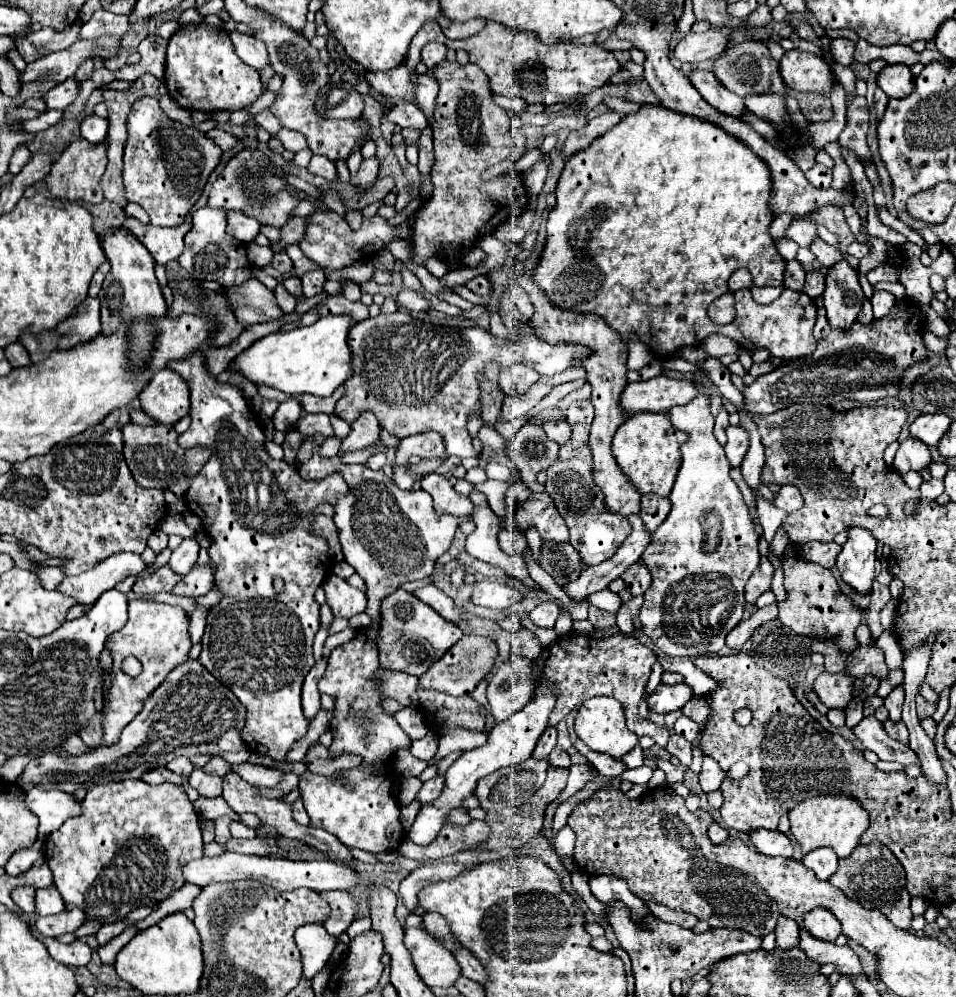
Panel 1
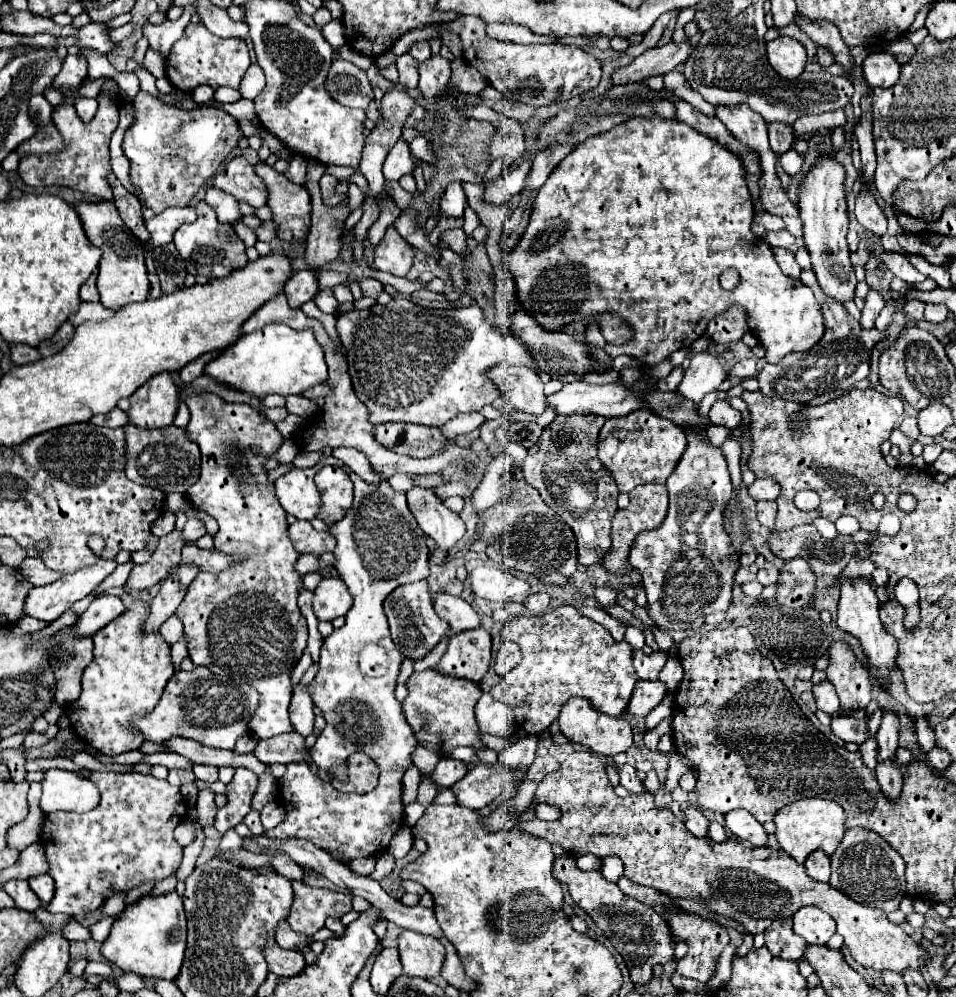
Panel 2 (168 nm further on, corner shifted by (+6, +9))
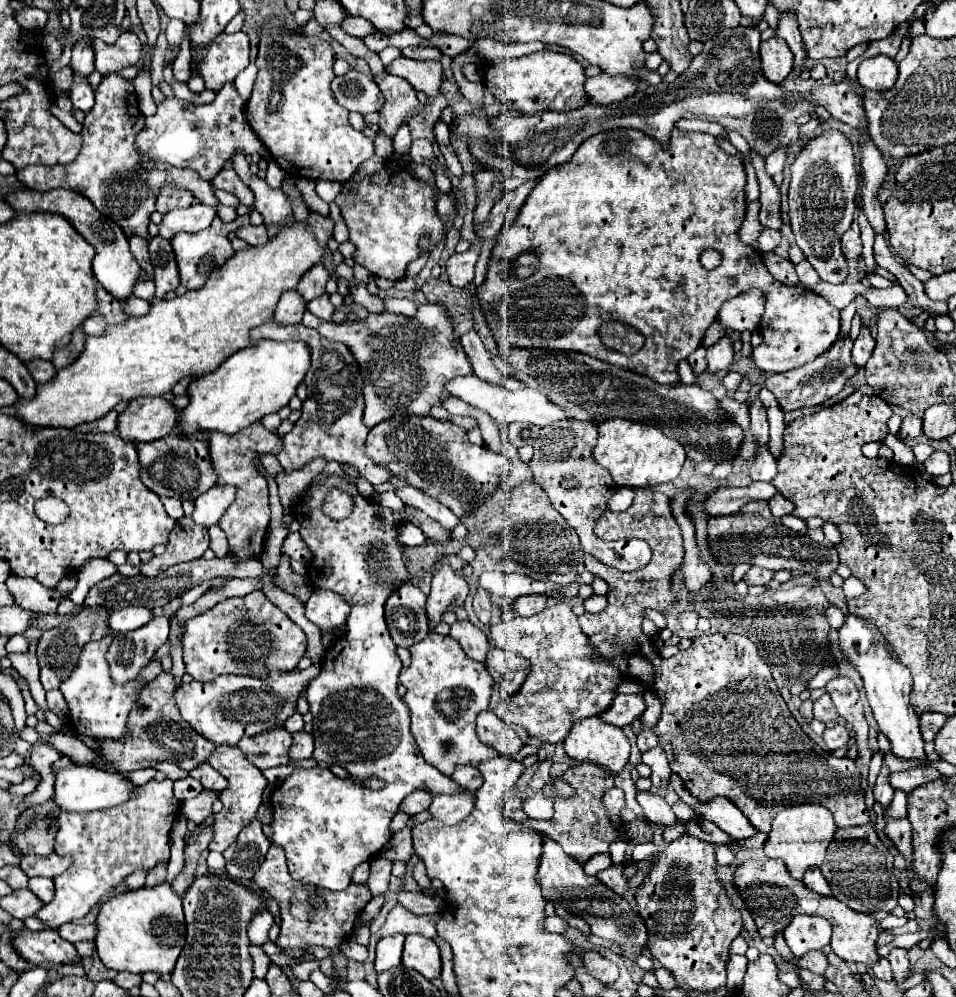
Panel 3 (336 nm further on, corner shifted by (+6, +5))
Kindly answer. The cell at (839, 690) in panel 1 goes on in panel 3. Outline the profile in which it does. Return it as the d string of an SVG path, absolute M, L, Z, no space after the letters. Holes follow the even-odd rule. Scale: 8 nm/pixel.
M827 692L819 700L815 700L815 718L821 720L821 722L831 722L831 720L839 718L839 714L837 714Z

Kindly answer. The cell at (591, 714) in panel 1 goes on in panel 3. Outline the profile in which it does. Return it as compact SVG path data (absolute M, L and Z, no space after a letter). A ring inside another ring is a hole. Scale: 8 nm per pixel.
M599 716L579 720L563 740L565 752L577 762L595 762L609 772L619 772L627 760L631 744L619 726L603 722Z

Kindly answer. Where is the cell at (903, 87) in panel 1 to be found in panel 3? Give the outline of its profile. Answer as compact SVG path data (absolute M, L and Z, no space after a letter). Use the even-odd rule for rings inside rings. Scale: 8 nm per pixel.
M873 56L859 64L857 80L865 90L891 90L897 82L897 64L889 56Z

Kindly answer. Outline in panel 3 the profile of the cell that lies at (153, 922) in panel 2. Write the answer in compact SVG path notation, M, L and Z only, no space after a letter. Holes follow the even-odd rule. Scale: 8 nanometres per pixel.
M167 882L155 888L139 888L135 892L113 896L101 906L97 928L97 954L107 968L117 972L157 972L161 978L169 978L185 944L185 918L181 898Z

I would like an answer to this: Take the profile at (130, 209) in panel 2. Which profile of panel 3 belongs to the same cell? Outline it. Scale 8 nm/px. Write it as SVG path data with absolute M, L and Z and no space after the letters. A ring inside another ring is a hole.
M137 234L129 236L129 244L131 244L131 252L137 258L139 266L149 274L149 278L153 278L153 266L149 262L149 250L147 250L147 240L139 238Z

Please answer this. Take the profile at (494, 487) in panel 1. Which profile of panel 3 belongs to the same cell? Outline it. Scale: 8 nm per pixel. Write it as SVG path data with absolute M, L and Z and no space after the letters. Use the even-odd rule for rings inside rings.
M267 320L261 326L255 326L251 330L251 340L257 342L259 338L271 338L271 340L303 340L311 348L311 368L307 372L305 384L309 390L309 398L303 402L301 418L293 426L289 434L283 436L283 450L277 454L277 460L281 466L291 472L301 466L305 466L309 460L323 456L325 460L337 460L353 464L359 474L369 480L373 486L385 484L393 478L393 474L381 466L377 466L371 458L365 454L365 438L369 428L363 424L363 382L357 368L357 362L353 360L347 346L339 342L331 342L323 338L313 328L307 328L303 324L283 326L275 320Z

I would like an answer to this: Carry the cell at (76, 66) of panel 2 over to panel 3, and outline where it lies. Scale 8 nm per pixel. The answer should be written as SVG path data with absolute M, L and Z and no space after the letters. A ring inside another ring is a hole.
M83 42L79 46L73 46L73 56L71 56L71 68L75 74L81 76L89 76L93 72L93 54L91 54L91 46L83 46Z

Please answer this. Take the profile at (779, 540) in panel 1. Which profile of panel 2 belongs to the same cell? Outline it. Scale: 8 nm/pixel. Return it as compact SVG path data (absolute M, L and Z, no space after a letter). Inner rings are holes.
M765 563L764 567L759 569L757 574L757 580L761 583L764 587L774 584L779 576L778 569L771 563Z

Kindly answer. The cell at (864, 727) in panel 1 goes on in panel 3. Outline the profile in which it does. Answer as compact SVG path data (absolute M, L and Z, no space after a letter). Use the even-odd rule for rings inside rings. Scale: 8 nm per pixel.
M837 724L837 726L833 726L833 728L827 728L827 730L823 732L823 738L825 738L825 742L827 742L827 748L829 748L829 750L835 750L835 748L847 746L849 740L851 740L851 734L849 734L849 730L847 730L845 726Z

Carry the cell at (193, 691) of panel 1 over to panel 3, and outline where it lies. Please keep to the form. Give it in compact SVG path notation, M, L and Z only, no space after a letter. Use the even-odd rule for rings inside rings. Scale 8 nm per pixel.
M309 666L307 670L293 670L283 674L271 674L267 682L247 676L219 676L211 682L191 682L181 684L175 694L175 706L179 708L183 720L205 740L221 746L237 746L243 736L255 736L261 730L271 728L277 722L287 720L295 712L295 702L303 686L319 674L319 666Z

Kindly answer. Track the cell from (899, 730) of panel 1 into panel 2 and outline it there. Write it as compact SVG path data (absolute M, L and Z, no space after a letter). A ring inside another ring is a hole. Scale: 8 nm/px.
M887 762L877 766L877 782L883 790L883 794L887 794L889 798L899 798L899 790L903 786L903 776L899 772L899 762Z

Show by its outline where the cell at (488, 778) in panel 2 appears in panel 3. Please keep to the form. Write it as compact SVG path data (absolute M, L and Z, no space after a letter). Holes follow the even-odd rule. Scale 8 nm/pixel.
M457 792L457 794L437 794L429 806L431 814L443 822L457 824L465 820L475 808L475 792Z

